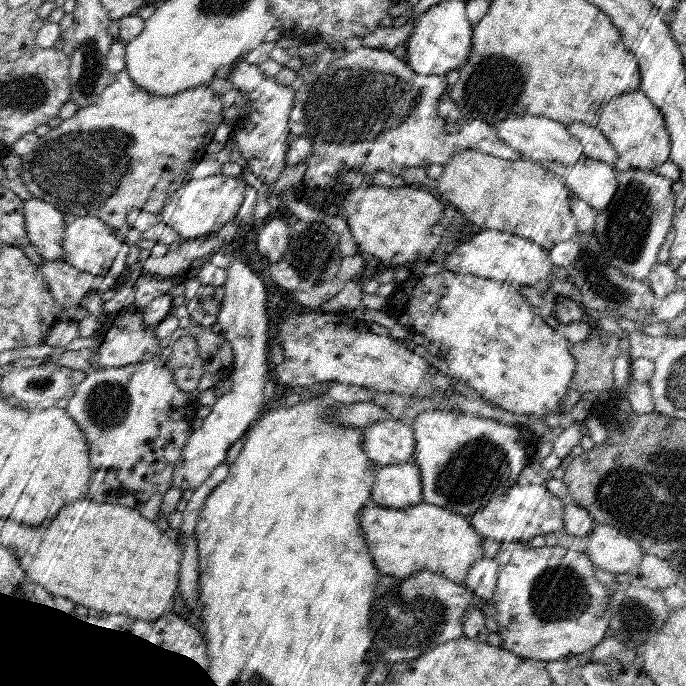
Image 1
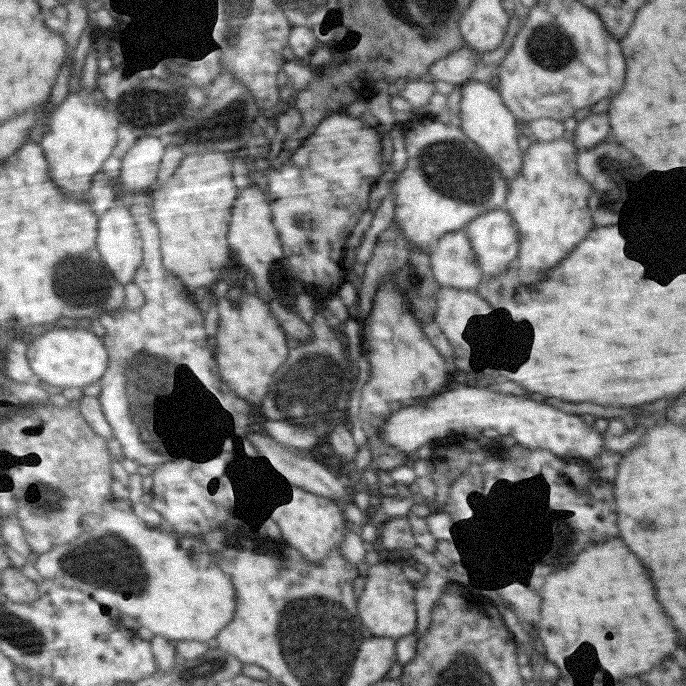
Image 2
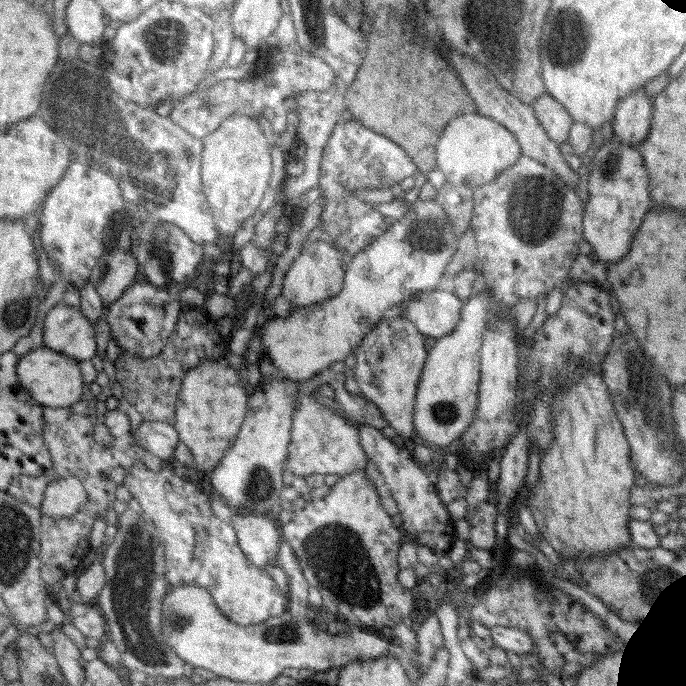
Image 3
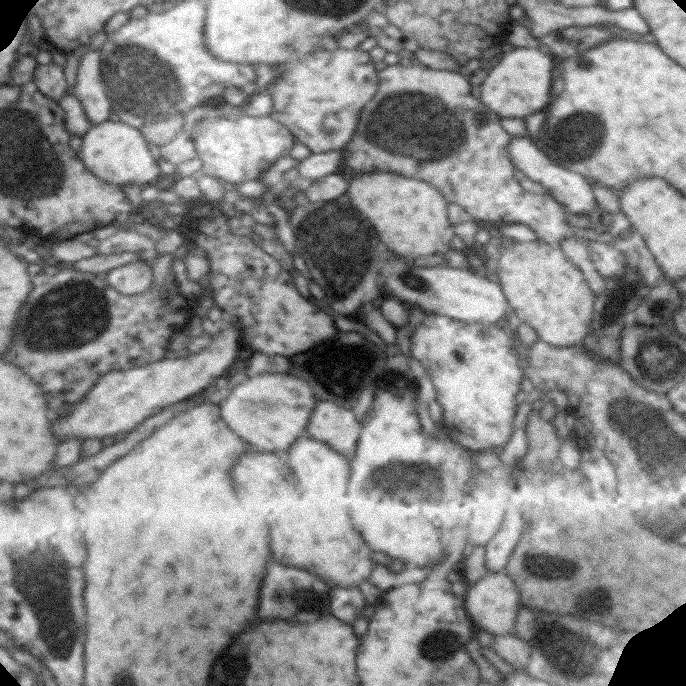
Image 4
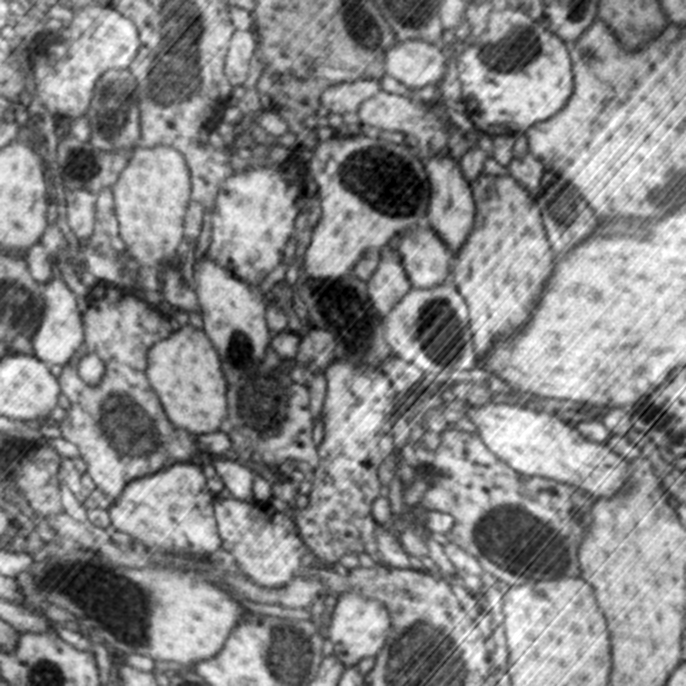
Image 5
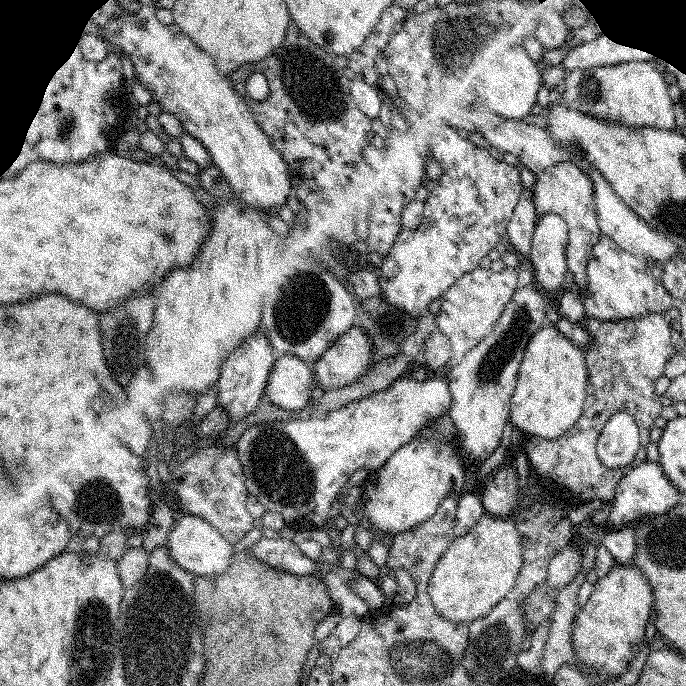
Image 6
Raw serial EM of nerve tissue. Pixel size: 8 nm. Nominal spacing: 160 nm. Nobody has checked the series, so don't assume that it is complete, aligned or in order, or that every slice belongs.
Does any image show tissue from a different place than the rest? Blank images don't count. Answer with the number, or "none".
none

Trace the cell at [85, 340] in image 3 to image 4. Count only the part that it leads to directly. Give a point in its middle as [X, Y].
[572, 193]

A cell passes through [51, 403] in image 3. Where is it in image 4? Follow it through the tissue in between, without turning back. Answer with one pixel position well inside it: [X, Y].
[519, 84]

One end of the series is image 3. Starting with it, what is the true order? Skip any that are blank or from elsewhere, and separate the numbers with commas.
3, 6, 5, 4, 2, 1

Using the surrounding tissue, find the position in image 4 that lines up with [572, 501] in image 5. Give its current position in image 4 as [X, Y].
[45, 391]

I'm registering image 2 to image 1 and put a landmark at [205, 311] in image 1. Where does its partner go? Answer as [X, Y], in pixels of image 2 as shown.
[403, 473]

